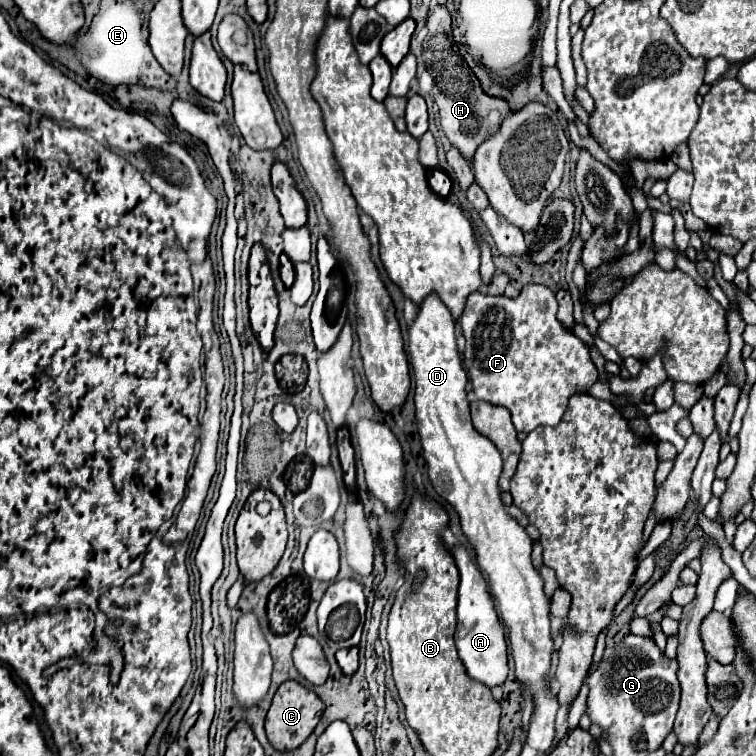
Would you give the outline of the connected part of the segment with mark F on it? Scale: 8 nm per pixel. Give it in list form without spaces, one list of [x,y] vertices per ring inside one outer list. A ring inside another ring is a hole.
[[[526,285],[516,299],[472,293],[460,319],[466,337],[464,359],[470,365],[468,375],[478,399],[506,407],[512,415],[516,431],[530,433],[540,425],[558,425],[566,411],[570,395],[584,391],[598,379],[598,371],[590,359],[588,347],[570,331],[564,331],[556,319],[558,301],[546,285]]]

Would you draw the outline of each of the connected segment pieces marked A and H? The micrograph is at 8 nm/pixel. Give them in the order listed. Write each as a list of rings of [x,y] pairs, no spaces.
[[[452,545],[448,547],[456,567],[460,574],[458,587],[458,627],[456,627],[456,647],[458,647],[458,657],[466,667],[466,673],[484,683],[486,687],[496,687],[502,685],[508,677],[508,647],[506,647],[506,635],[504,627],[498,619],[498,613],[494,609],[492,595],[488,591],[488,583],[482,577],[480,569],[476,563],[472,563],[472,557],[464,545]]]
[[[446,5],[434,7],[434,11],[428,15],[426,27],[428,27],[428,37],[424,39],[424,57],[426,57],[426,67],[434,77],[432,95],[440,107],[440,125],[450,143],[456,149],[460,149],[460,153],[468,159],[468,163],[472,163],[472,155],[480,145],[480,141],[492,137],[498,131],[504,117],[510,113],[508,103],[504,99],[488,97],[480,89],[476,75],[466,65],[452,39],[452,17]]]

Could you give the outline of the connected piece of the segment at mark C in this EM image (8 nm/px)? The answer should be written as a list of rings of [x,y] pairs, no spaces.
[[[298,681],[282,683],[266,715],[266,733],[268,733],[270,743],[278,751],[290,751],[290,749],[300,747],[308,739],[308,735],[314,731],[314,727],[318,725],[322,713],[324,713],[324,703],[312,689],[300,685]]]

